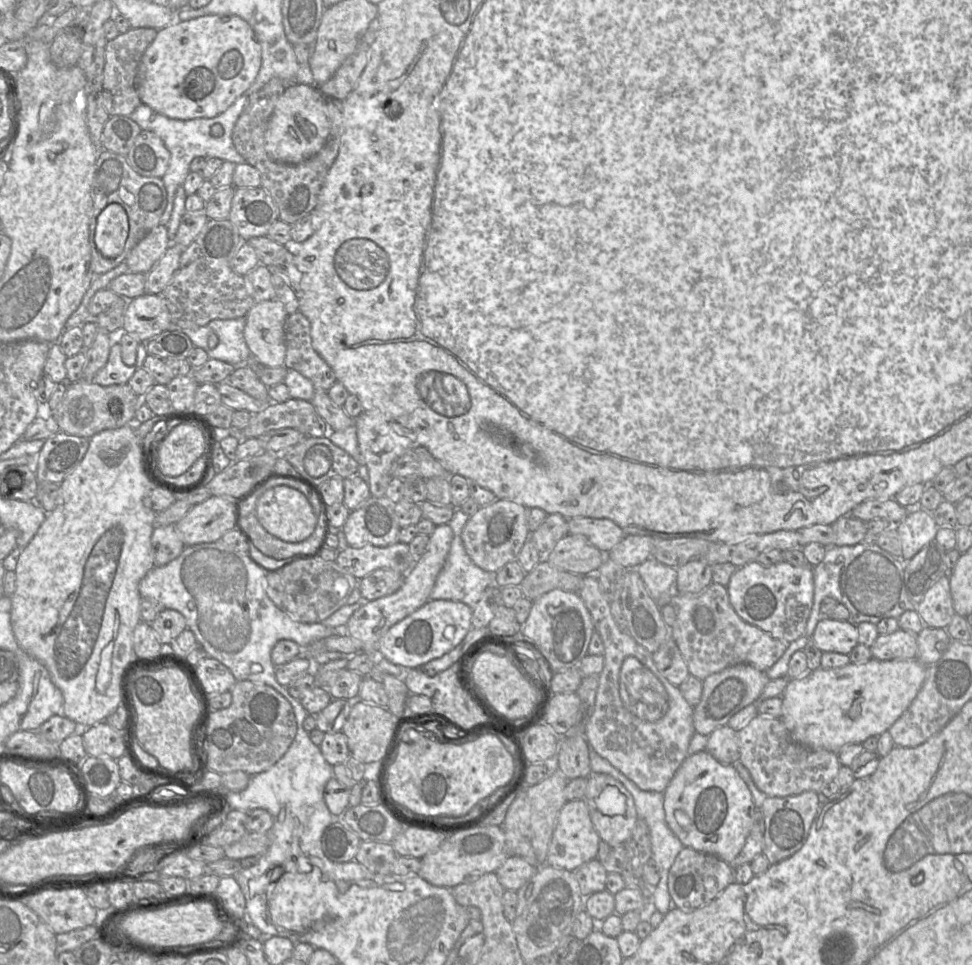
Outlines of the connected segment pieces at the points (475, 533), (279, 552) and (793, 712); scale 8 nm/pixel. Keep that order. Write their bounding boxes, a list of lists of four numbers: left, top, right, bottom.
[[461,499,530,574],[242,517,323,560],[780,658,926,753]]

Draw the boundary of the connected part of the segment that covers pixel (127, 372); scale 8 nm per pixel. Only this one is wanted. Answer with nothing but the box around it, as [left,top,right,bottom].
[92,342,147,386]

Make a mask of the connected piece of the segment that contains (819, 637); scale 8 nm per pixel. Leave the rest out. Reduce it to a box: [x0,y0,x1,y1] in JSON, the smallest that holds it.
[811,616,858,654]

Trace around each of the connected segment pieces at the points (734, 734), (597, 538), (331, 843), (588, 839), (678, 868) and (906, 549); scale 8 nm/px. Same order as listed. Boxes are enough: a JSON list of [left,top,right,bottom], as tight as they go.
[[705,724,739,764],[568,518,625,554],[322,815,361,862],[546,799,600,872],[668,847,735,912],[897,507,938,561]]

